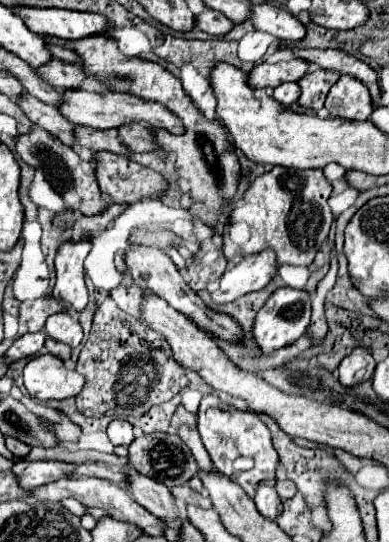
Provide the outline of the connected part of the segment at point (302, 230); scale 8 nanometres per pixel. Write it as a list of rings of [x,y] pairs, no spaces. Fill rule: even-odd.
[[[273,167],[271,171],[259,175],[231,213],[231,223],[223,235],[223,253],[227,255],[227,261],[271,249],[277,255],[277,265],[311,265],[315,253],[325,245],[333,223],[333,213],[327,205],[329,195],[331,183],[325,179],[321,169],[301,171],[293,167]]]

